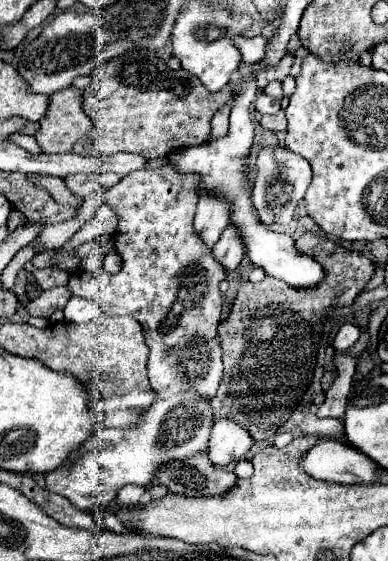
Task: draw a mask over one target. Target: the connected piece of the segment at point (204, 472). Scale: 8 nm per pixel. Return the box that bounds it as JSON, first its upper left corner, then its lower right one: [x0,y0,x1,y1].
[155,454,237,496]

